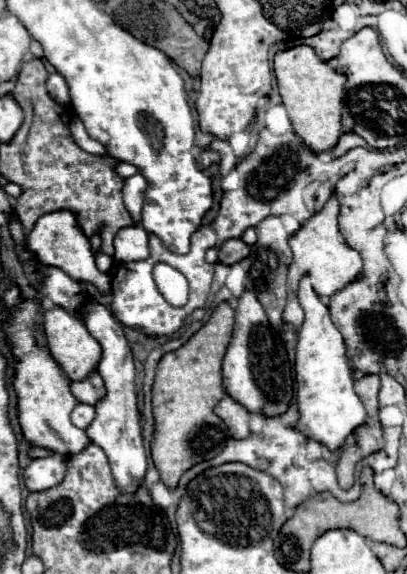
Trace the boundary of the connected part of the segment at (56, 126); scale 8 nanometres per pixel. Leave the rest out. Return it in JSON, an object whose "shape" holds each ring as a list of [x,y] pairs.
{"shape":[[[32,58],[22,64],[20,70],[22,82],[28,82],[32,104],[34,104],[34,122],[28,134],[28,140],[22,150],[22,162],[24,162],[24,180],[22,180],[22,194],[16,198],[16,214],[20,222],[24,224],[24,230],[30,232],[34,228],[36,220],[44,214],[56,212],[56,210],[68,210],[76,216],[80,230],[90,238],[94,234],[100,234],[102,252],[112,256],[114,246],[112,240],[116,232],[124,226],[132,226],[132,218],[128,210],[122,204],[122,186],[124,178],[116,174],[118,160],[112,156],[94,156],[80,150],[70,134],[70,112],[64,110],[64,106],[56,104],[48,92],[46,92],[46,78],[48,72],[42,64],[42,60]]]}

